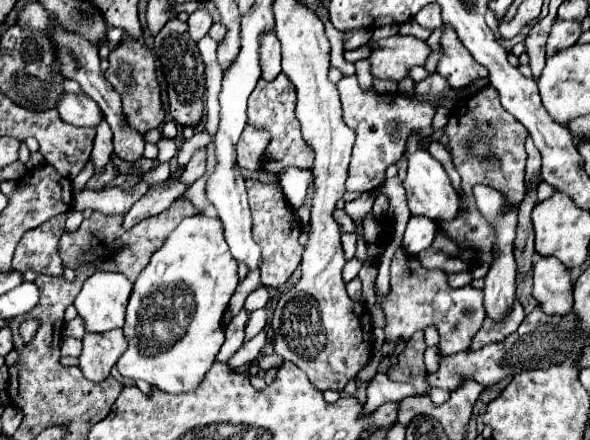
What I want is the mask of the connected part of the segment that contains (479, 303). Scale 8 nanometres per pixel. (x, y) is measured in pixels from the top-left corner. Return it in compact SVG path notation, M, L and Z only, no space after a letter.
M399 249L391 261L391 291L383 301L383 311L387 319L385 335L391 345L395 345L399 337L409 339L415 331L435 325L441 337L443 355L465 351L485 319L483 291L473 287L449 287L443 271L421 267L417 257L409 255L405 249Z

